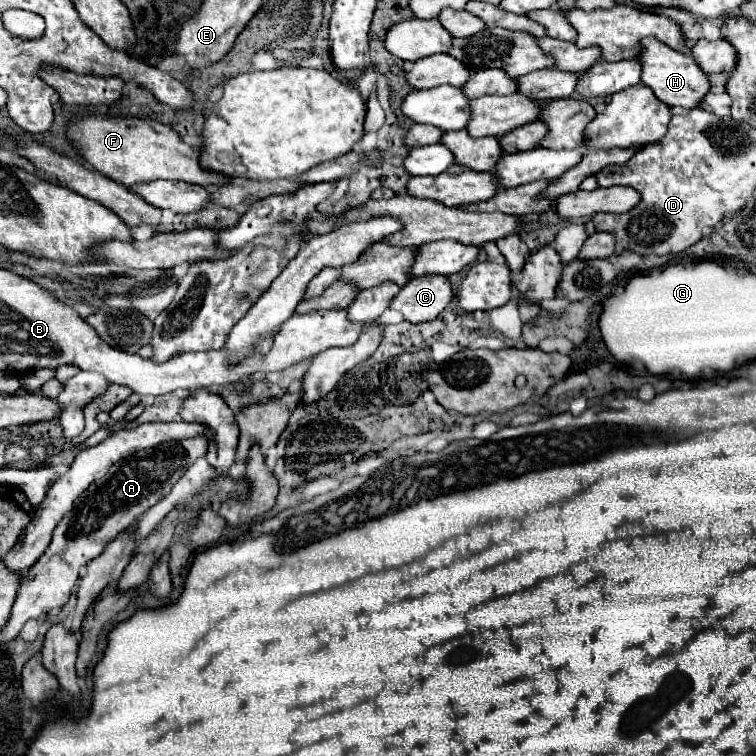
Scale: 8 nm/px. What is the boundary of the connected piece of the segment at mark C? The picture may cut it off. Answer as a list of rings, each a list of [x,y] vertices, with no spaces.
[[[422,275],[422,277],[410,279],[400,289],[400,293],[390,301],[388,307],[400,311],[404,315],[404,319],[410,321],[410,323],[424,323],[424,321],[436,319],[446,309],[446,305],[450,303],[452,295],[454,293],[452,293],[452,287],[448,283],[448,277],[444,277],[444,275]]]

